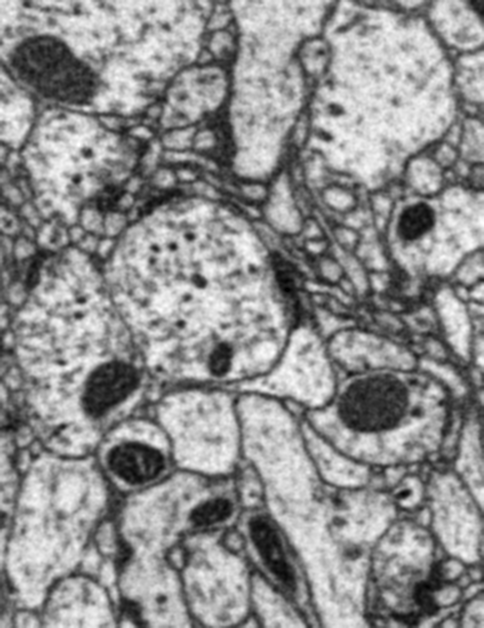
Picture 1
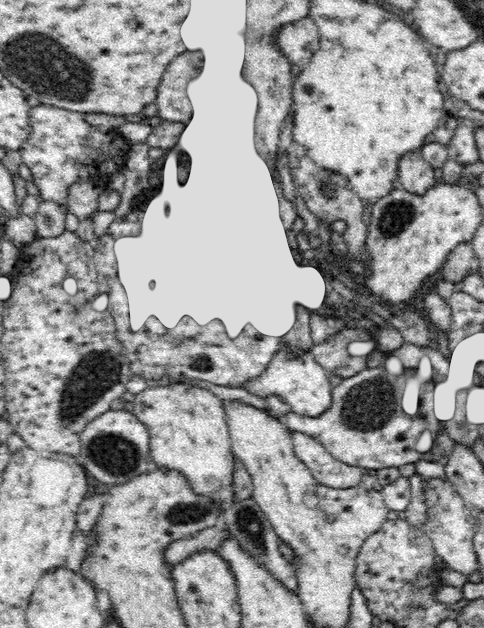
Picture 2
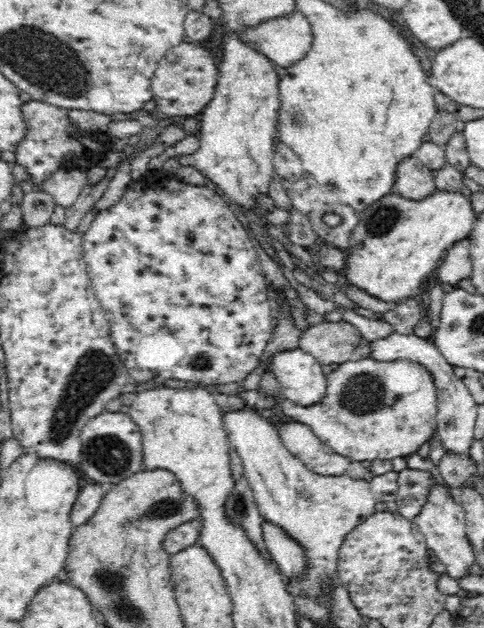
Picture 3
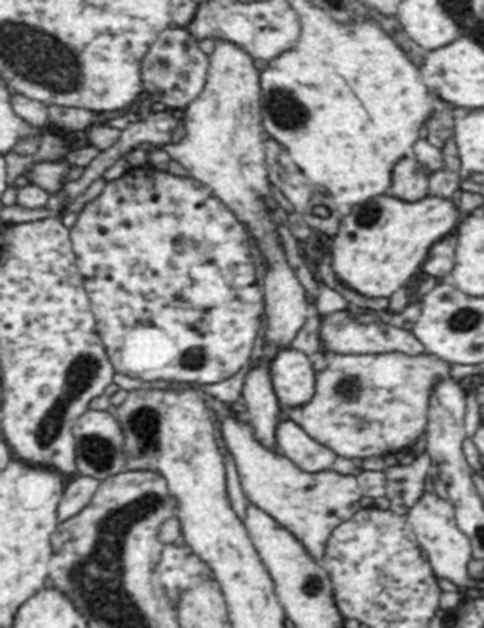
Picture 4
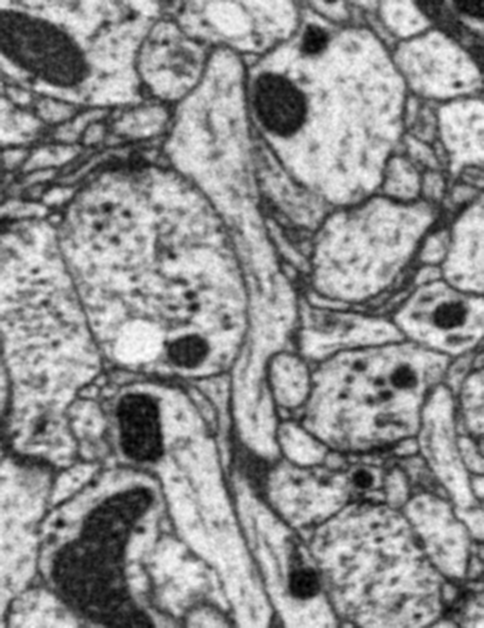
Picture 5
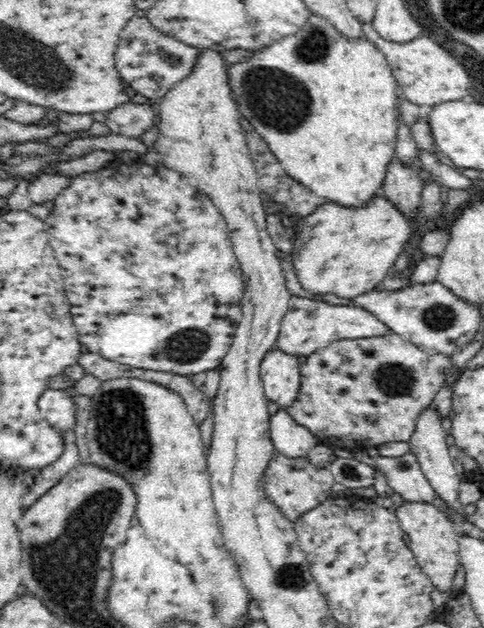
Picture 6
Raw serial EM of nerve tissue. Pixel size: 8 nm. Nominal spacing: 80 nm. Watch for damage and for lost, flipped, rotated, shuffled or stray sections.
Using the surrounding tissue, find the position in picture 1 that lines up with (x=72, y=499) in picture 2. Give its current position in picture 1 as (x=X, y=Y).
(x=79, y=506)

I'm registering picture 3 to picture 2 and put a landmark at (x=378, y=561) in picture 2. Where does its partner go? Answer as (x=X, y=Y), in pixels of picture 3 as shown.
(x=377, y=557)

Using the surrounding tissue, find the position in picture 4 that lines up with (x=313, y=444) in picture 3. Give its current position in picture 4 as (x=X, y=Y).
(x=309, y=445)

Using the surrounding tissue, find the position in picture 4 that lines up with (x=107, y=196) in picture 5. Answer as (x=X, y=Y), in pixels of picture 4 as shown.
(x=109, y=194)

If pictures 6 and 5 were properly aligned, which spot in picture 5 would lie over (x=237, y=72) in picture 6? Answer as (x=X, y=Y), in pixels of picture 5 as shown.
(x=234, y=72)

